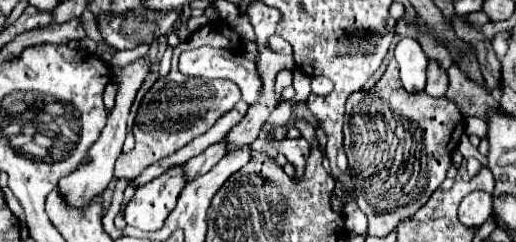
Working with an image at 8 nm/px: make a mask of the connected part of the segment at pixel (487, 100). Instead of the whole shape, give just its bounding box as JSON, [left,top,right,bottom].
[447,65,499,119]

